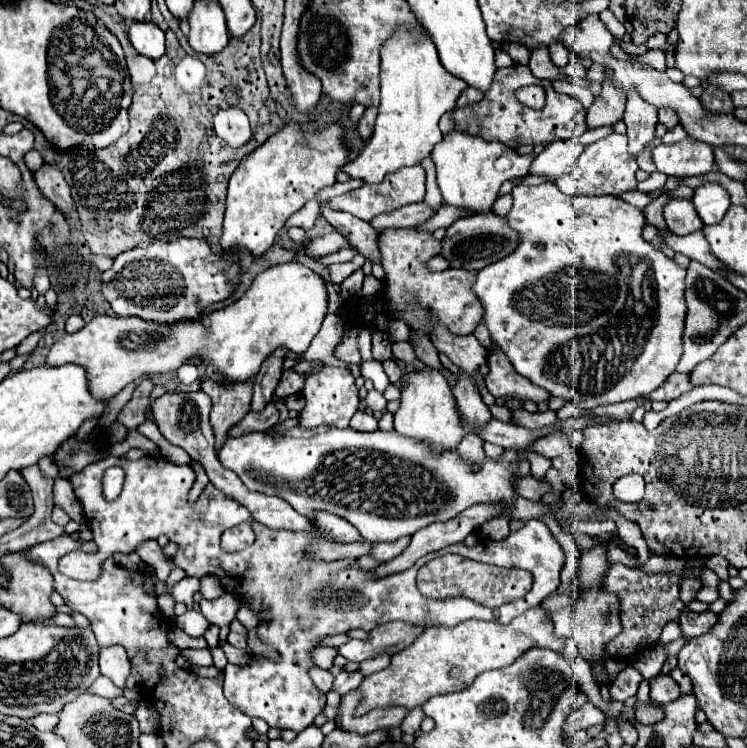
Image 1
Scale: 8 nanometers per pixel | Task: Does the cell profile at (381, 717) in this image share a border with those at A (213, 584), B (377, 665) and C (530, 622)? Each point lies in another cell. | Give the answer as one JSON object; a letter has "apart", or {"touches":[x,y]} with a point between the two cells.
{"A":"apart","B":"apart","C":{"touches":[376,708]}}

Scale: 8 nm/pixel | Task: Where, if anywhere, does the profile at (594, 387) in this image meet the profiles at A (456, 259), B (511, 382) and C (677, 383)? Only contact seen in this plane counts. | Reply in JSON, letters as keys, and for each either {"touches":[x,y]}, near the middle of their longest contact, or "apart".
{"A":{"touches":[515,245]},"B":{"touches":[521,374]},"C":{"touches":[659,385]}}

